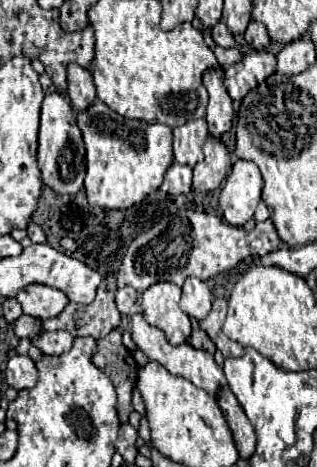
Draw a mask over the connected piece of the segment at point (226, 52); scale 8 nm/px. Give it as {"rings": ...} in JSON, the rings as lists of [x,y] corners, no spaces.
{"rings":[[[202,29],[202,35],[204,35],[206,45],[214,51],[214,55],[216,55],[216,59],[218,59],[218,63],[220,63],[222,67],[230,67],[232,63],[238,63],[238,61],[240,61],[240,55],[242,55],[242,53],[240,53],[238,49],[224,49],[224,47],[216,45],[214,39],[212,39],[212,35],[206,33],[206,29]]]}

